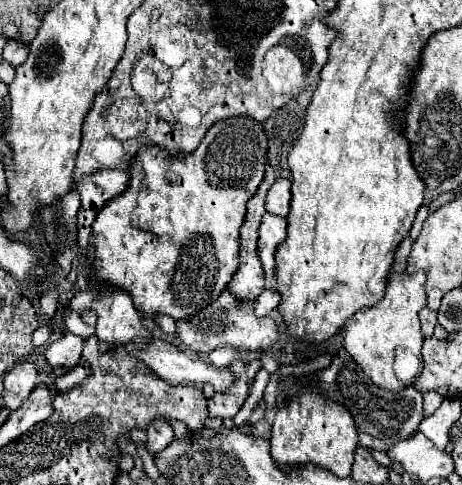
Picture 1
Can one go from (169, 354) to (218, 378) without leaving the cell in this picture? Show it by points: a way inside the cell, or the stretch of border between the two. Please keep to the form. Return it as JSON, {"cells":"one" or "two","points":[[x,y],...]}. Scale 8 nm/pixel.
{"cells":"one","points":[[194,370]]}

